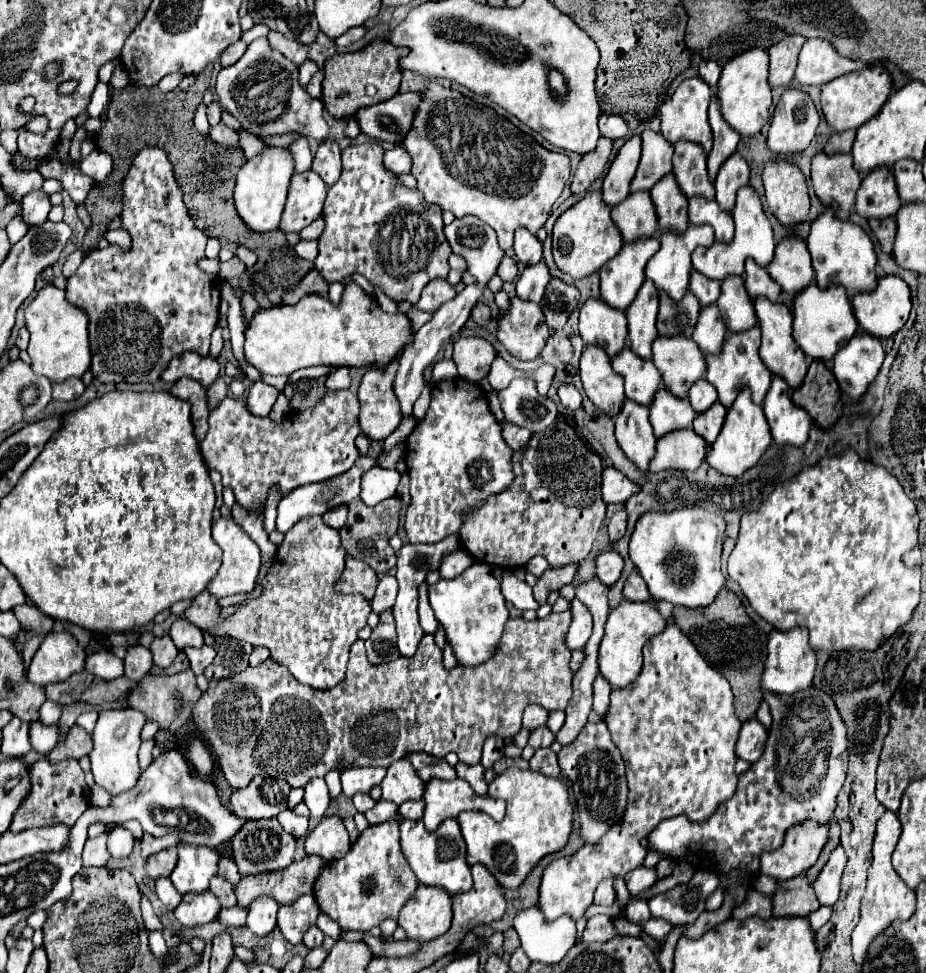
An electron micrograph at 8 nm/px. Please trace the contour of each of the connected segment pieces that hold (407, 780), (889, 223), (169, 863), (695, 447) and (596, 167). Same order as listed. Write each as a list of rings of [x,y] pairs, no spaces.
[[[397,760],[387,768],[387,776],[381,782],[383,800],[393,804],[403,804],[407,800],[421,800],[425,784],[415,774],[407,760]]]
[[[889,216],[885,220],[869,220],[869,226],[871,226],[871,232],[875,234],[875,238],[879,240],[881,250],[887,252],[887,254],[891,254],[893,240],[895,240],[895,232],[897,232],[895,218]]]
[[[165,848],[165,850],[147,858],[145,870],[147,870],[149,878],[157,880],[161,876],[169,876],[173,872],[175,864],[177,864],[177,850],[175,848]]]
[[[693,428],[669,432],[657,440],[657,454],[649,466],[651,472],[695,470],[707,458],[707,444]]]
[[[599,138],[597,148],[583,156],[583,160],[579,162],[579,166],[573,174],[573,180],[571,180],[573,194],[577,194],[577,196],[585,194],[585,190],[591,186],[591,182],[603,174],[605,164],[609,162],[609,156],[611,156],[611,144],[613,142],[607,138]]]

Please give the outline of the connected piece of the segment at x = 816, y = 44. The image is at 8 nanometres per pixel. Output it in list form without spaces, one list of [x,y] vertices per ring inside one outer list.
[[[807,40],[803,44],[803,50],[799,54],[795,80],[807,88],[807,86],[825,86],[829,80],[845,76],[849,72],[863,70],[865,64],[859,60],[849,60],[843,56],[837,56],[835,48],[827,40]]]

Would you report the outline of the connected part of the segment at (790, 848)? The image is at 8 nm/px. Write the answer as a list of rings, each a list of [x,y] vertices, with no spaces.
[[[805,822],[805,824],[797,824],[797,826],[789,828],[789,832],[785,832],[785,840],[783,840],[781,848],[777,848],[777,852],[761,854],[761,874],[771,876],[777,882],[803,874],[807,868],[811,868],[817,862],[819,852],[827,844],[827,840],[829,840],[829,824]]]

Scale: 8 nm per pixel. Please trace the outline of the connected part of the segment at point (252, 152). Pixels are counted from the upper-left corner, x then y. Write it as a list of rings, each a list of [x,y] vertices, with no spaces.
[[[239,132],[239,146],[241,150],[245,152],[245,158],[249,160],[251,156],[257,156],[259,152],[263,152],[265,148],[269,148],[269,144],[265,144],[263,140],[259,140],[257,136],[251,136],[251,134],[245,134],[245,132]]]

